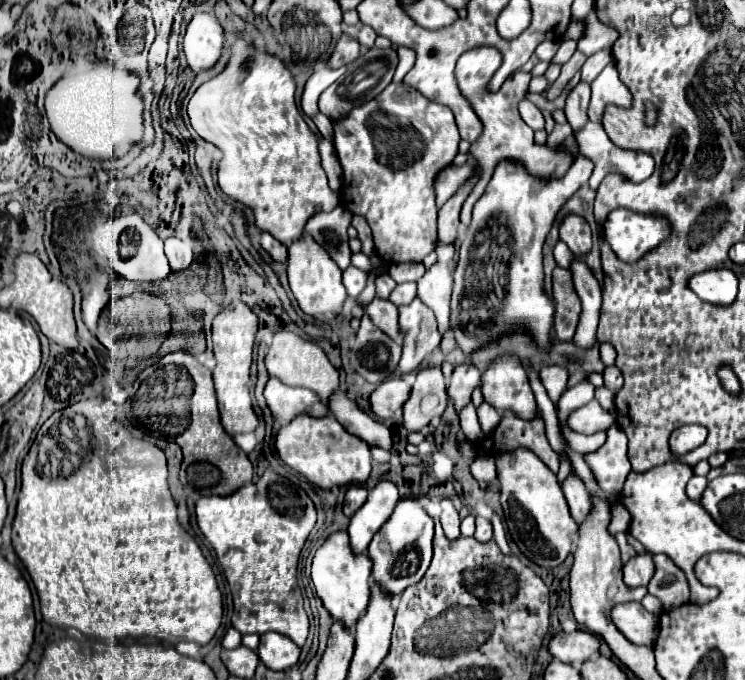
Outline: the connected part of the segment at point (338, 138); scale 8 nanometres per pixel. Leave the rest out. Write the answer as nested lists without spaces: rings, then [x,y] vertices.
[[[390,82],[376,98],[354,108],[344,120],[334,124],[334,150],[342,166],[342,204],[352,214],[360,214],[372,228],[376,254],[386,262],[422,262],[434,250],[436,214],[432,182],[458,152],[460,134],[454,116],[442,104],[424,98],[406,84]]]

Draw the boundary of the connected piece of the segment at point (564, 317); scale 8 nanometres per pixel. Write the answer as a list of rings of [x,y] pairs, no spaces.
[[[556,266],[552,274],[552,296],[556,302],[556,338],[560,342],[570,342],[582,312],[582,304],[572,286],[570,272],[560,266]]]

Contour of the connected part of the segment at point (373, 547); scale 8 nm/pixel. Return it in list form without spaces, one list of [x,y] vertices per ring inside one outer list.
[[[408,494],[404,500],[398,502],[390,520],[380,528],[380,532],[372,538],[368,546],[368,556],[372,560],[372,580],[384,588],[390,596],[402,594],[406,586],[418,582],[432,558],[432,536],[434,536],[434,522],[416,502],[418,494]]]

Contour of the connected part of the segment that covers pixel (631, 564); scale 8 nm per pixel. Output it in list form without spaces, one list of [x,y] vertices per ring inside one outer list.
[[[650,552],[638,554],[624,564],[624,584],[630,588],[646,586],[648,580],[652,578],[652,572],[654,572],[654,562]]]

